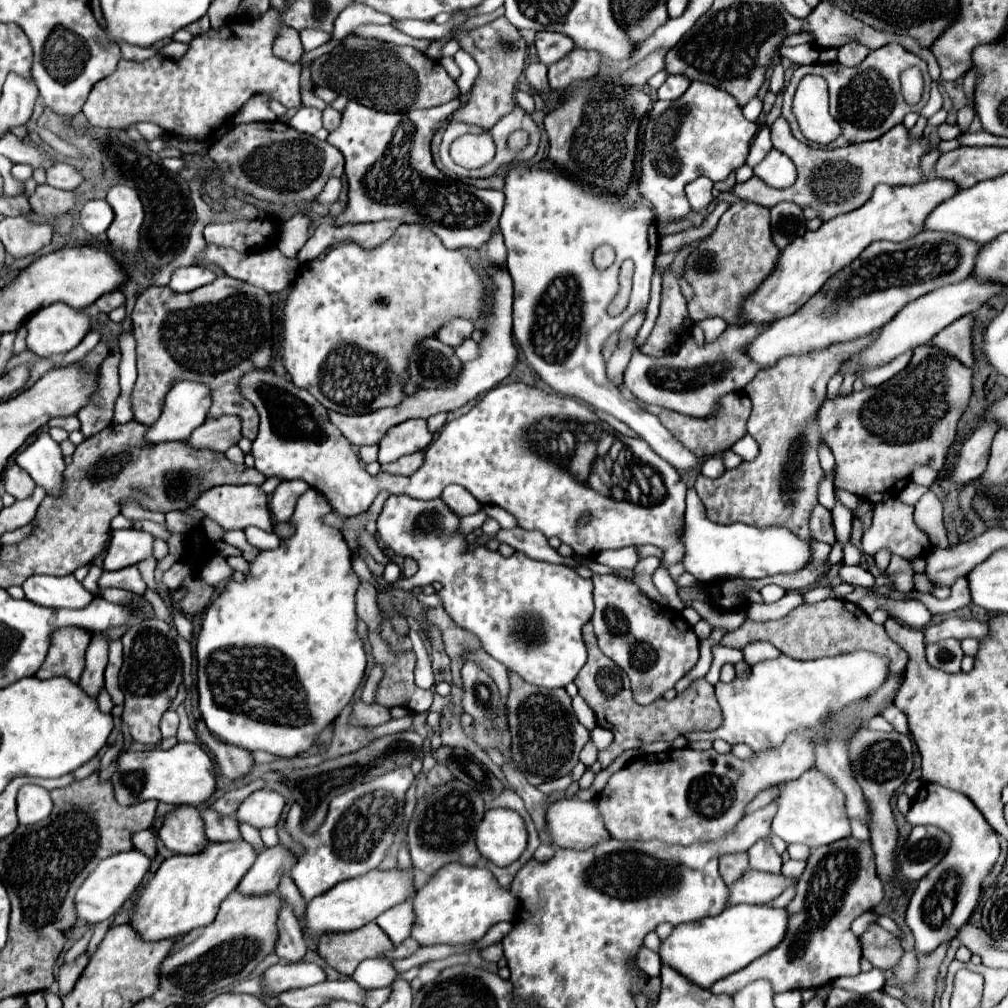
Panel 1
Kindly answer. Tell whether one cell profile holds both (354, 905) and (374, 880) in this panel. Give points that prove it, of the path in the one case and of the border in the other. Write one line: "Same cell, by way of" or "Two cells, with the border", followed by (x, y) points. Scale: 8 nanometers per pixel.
Same cell, by way of (368, 895)

